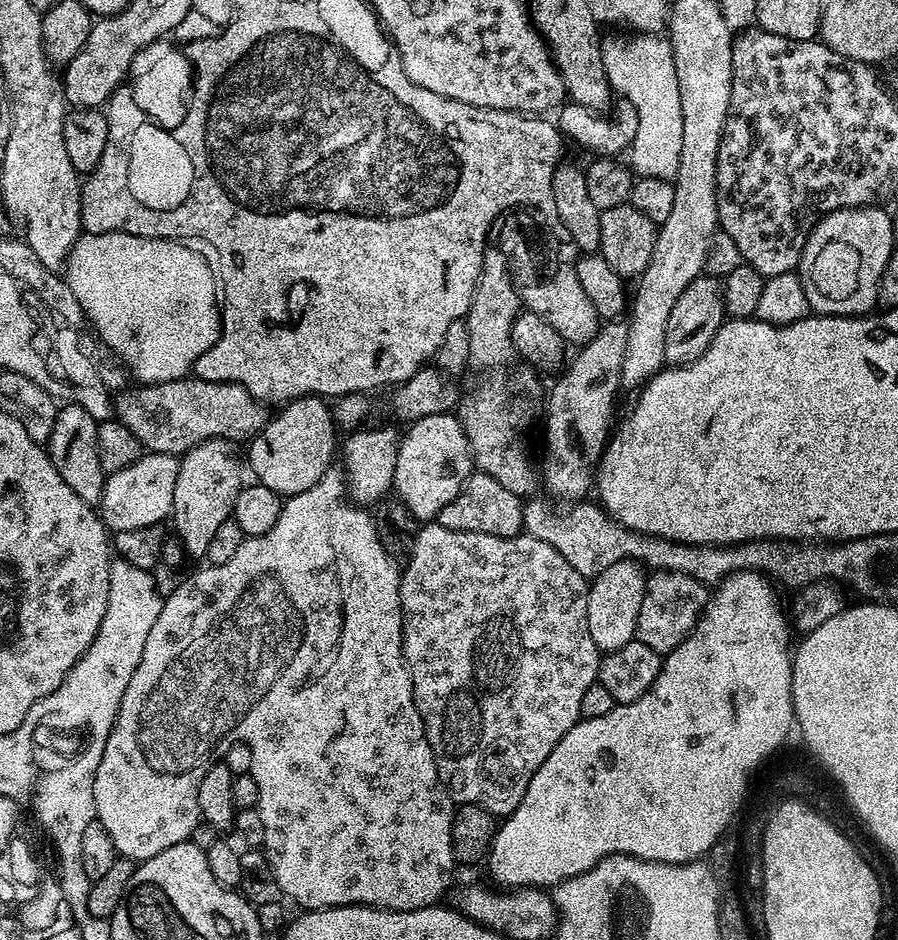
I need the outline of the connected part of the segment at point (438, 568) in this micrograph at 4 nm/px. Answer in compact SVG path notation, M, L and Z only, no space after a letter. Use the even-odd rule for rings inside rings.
M428 522L423 525L415 533L416 541L412 544L412 557L405 563L402 568L400 577L400 612L404 616L404 663L408 666L408 673L412 679L412 693L414 694L414 702L416 708L420 711L420 717L424 723L424 737L430 742L430 750L436 757L436 769L440 775L440 782L444 785L449 793L456 792L455 799L464 804L478 804L482 808L488 809L493 814L507 814L513 812L522 802L522 798L526 794L526 790L530 786L530 778L534 778L534 774L538 770L538 766L542 766L542 762L546 762L546 758L550 754L550 750L554 750L554 746L561 738L568 733L576 721L581 719L580 707L582 706L582 694L586 691L586 686L597 683L598 673L600 670L600 661L602 659L601 649L597 648L596 643L588 637L586 621L588 619L588 589L589 581L585 576L574 570L569 562L554 548L548 545L546 541L540 540L538 537L529 534L521 534L519 536L491 536L490 534L482 534L481 532L459 532L458 530L446 530L438 522Z

